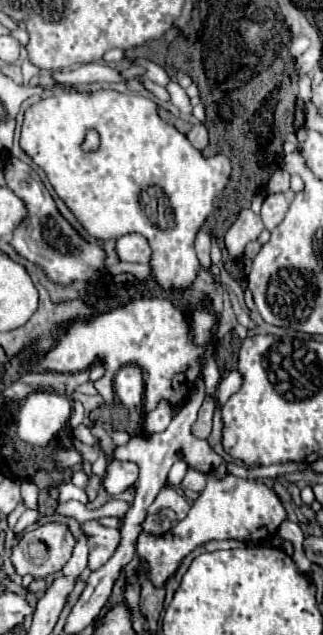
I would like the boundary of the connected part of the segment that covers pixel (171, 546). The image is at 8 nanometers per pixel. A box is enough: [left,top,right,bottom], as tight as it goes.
[136,471,286,587]

